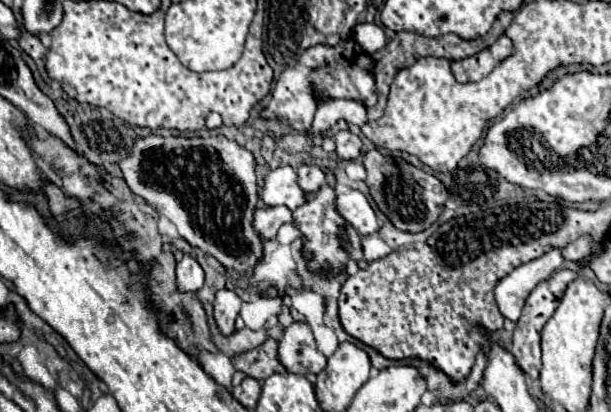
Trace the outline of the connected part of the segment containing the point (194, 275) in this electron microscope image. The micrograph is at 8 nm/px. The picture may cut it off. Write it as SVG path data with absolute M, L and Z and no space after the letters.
M184 255L184 259L176 265L176 285L182 293L198 291L204 285L204 271L194 257Z

